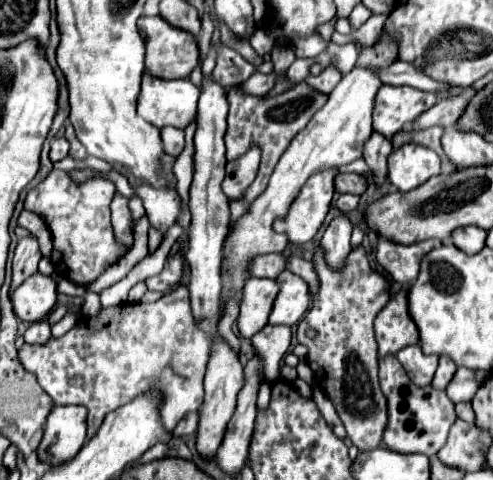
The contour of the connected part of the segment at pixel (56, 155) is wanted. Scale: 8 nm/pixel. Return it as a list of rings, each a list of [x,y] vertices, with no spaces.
[[[64,136],[52,140],[52,150],[50,150],[52,162],[58,162],[58,160],[66,158],[68,156],[68,150],[70,150],[70,144],[68,144],[68,140]]]

